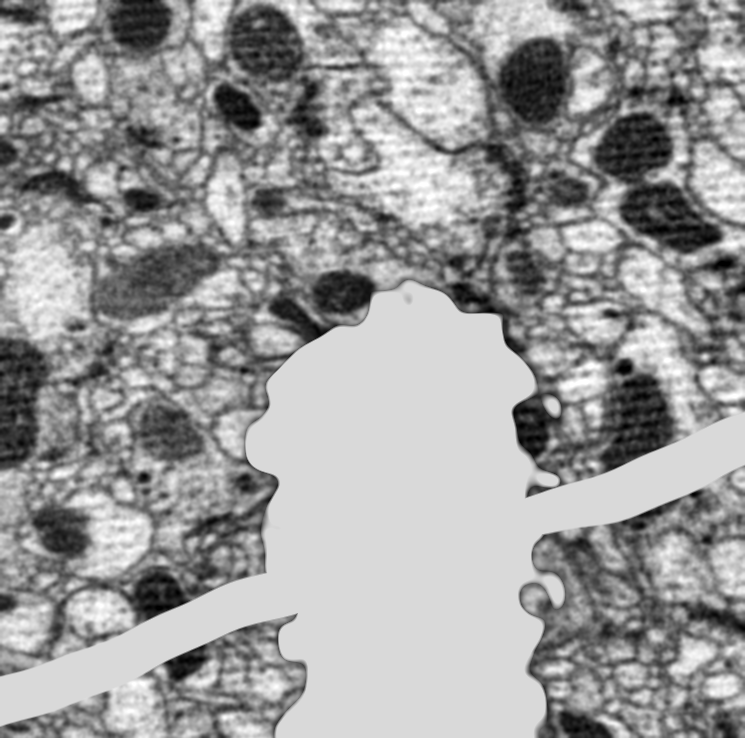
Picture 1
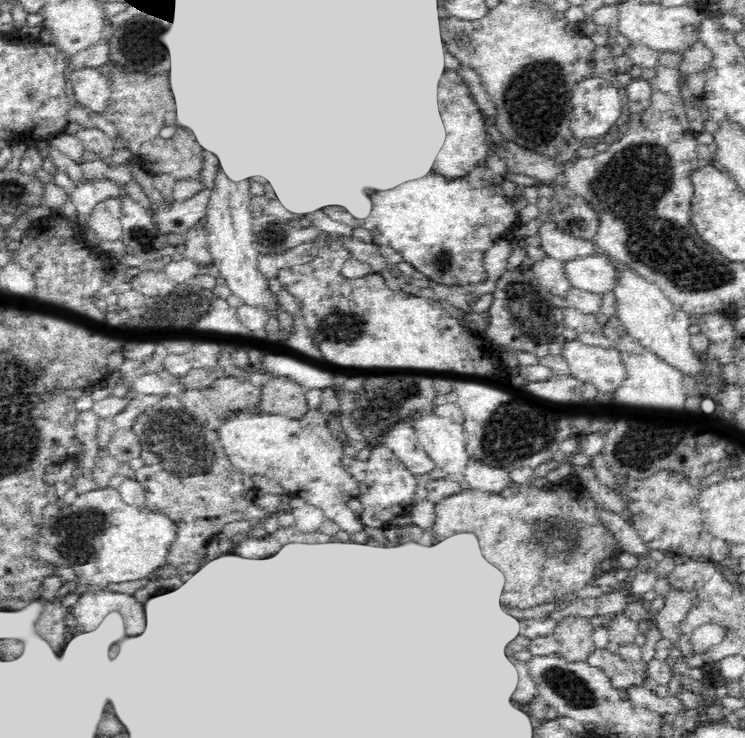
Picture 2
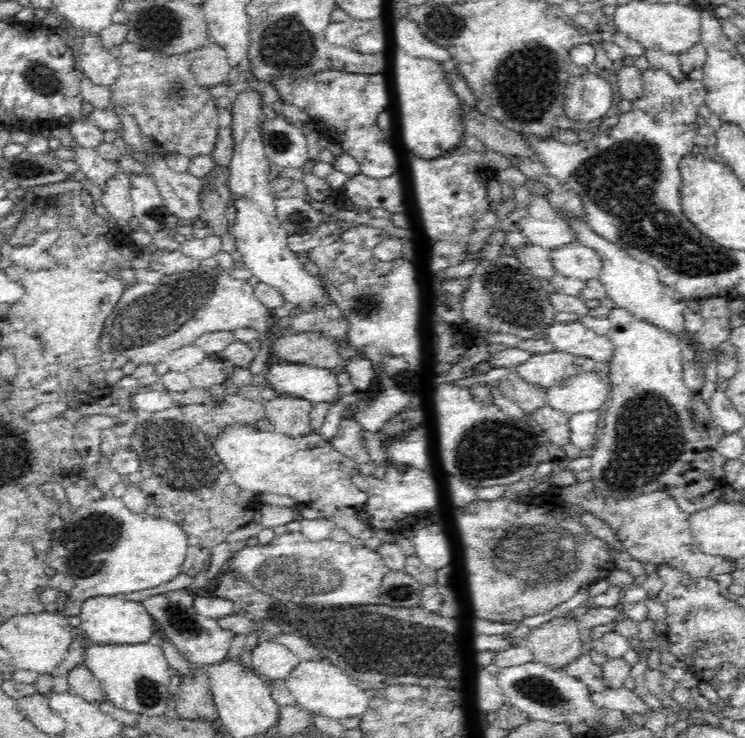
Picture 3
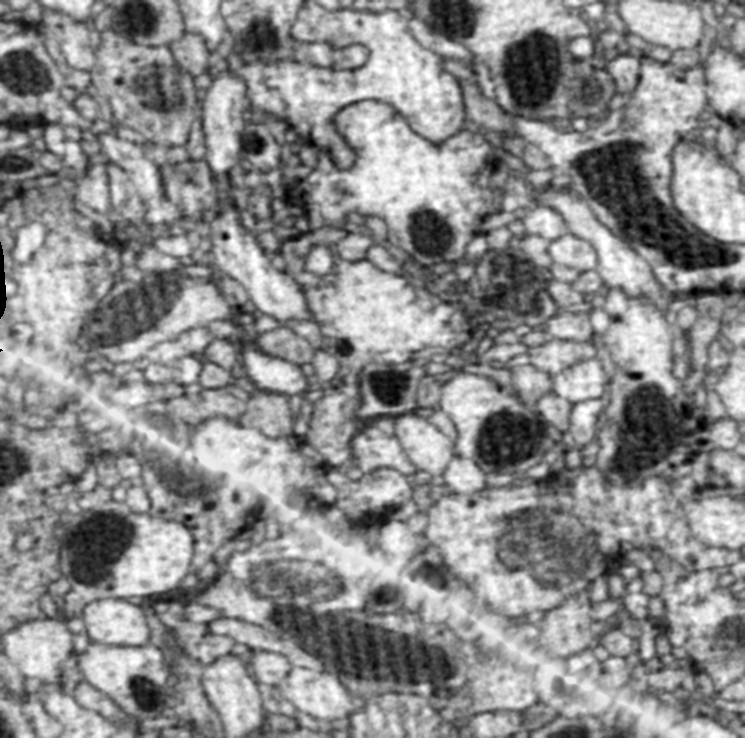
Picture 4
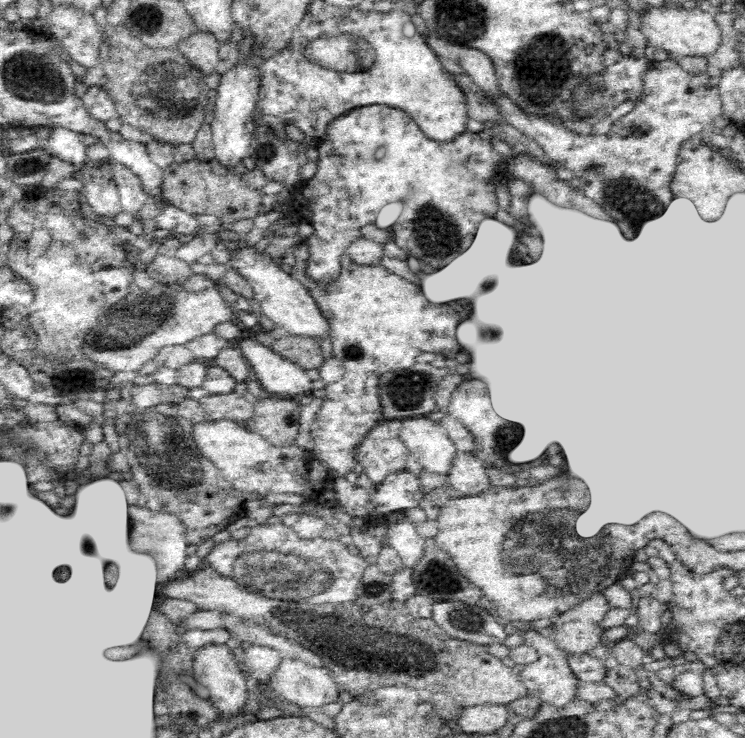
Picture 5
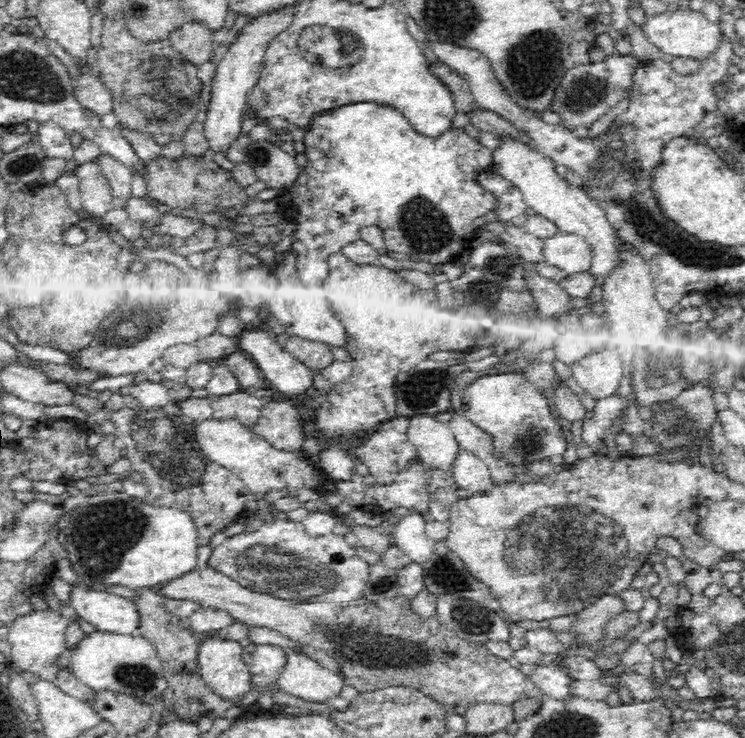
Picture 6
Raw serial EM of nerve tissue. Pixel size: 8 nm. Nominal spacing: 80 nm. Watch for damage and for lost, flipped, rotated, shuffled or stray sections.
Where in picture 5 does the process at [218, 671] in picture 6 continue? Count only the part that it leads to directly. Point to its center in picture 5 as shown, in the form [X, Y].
[218, 676]

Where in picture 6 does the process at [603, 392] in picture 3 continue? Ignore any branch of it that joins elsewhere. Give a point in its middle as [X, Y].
[599, 377]

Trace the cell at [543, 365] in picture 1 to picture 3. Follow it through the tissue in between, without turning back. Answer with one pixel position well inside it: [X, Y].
[544, 370]

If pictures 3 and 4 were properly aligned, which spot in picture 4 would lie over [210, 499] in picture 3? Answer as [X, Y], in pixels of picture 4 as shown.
[215, 505]

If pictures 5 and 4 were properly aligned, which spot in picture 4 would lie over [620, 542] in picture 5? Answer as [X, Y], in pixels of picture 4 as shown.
[611, 537]

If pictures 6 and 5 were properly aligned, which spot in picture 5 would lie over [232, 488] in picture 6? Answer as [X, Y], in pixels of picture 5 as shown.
[224, 487]

